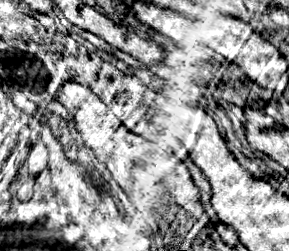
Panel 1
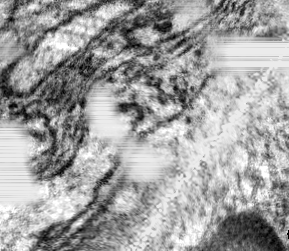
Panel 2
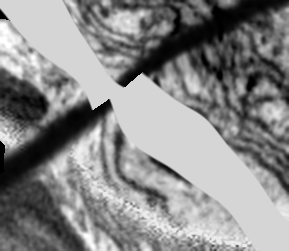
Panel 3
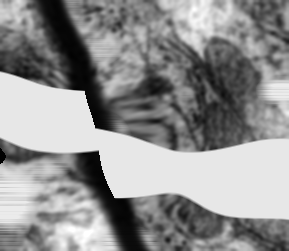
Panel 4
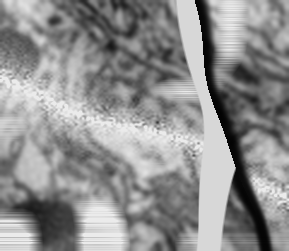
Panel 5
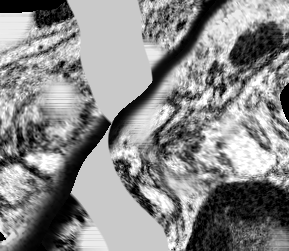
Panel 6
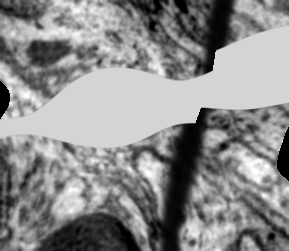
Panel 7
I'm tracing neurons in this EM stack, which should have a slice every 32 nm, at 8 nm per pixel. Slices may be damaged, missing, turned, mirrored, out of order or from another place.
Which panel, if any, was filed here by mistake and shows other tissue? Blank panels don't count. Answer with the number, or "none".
4

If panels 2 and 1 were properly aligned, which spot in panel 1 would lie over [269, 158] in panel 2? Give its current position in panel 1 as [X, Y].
[8, 160]

